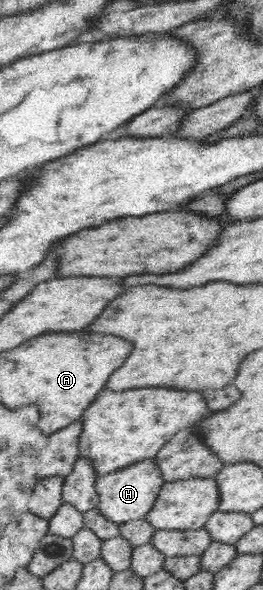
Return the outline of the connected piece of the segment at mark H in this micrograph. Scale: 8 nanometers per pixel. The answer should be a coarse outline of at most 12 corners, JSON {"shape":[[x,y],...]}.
{"shape":[[153,457],[100,476],[97,509],[126,523],[155,504],[163,475]]}

